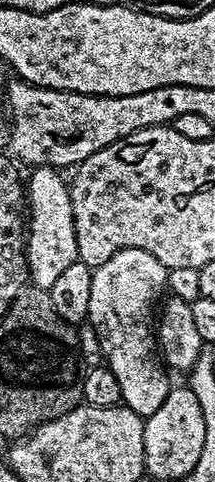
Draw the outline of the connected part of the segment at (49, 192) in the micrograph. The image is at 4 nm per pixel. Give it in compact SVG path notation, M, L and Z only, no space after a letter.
M37 166L30 171L31 179L25 182L25 206L29 211L29 221L25 226L27 240L27 277L30 285L50 292L53 284L69 268L69 264L79 261L77 252L77 232L73 228L73 204L71 203L71 187L68 179L62 178L60 171L53 166Z

